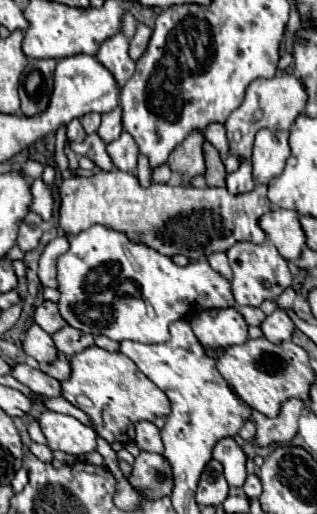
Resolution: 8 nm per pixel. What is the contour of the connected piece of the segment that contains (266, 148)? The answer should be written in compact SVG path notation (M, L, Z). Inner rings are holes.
M272 130L258 132L250 160L254 166L254 182L266 184L270 178L278 176L288 156L290 146L288 136L284 132L272 132Z

